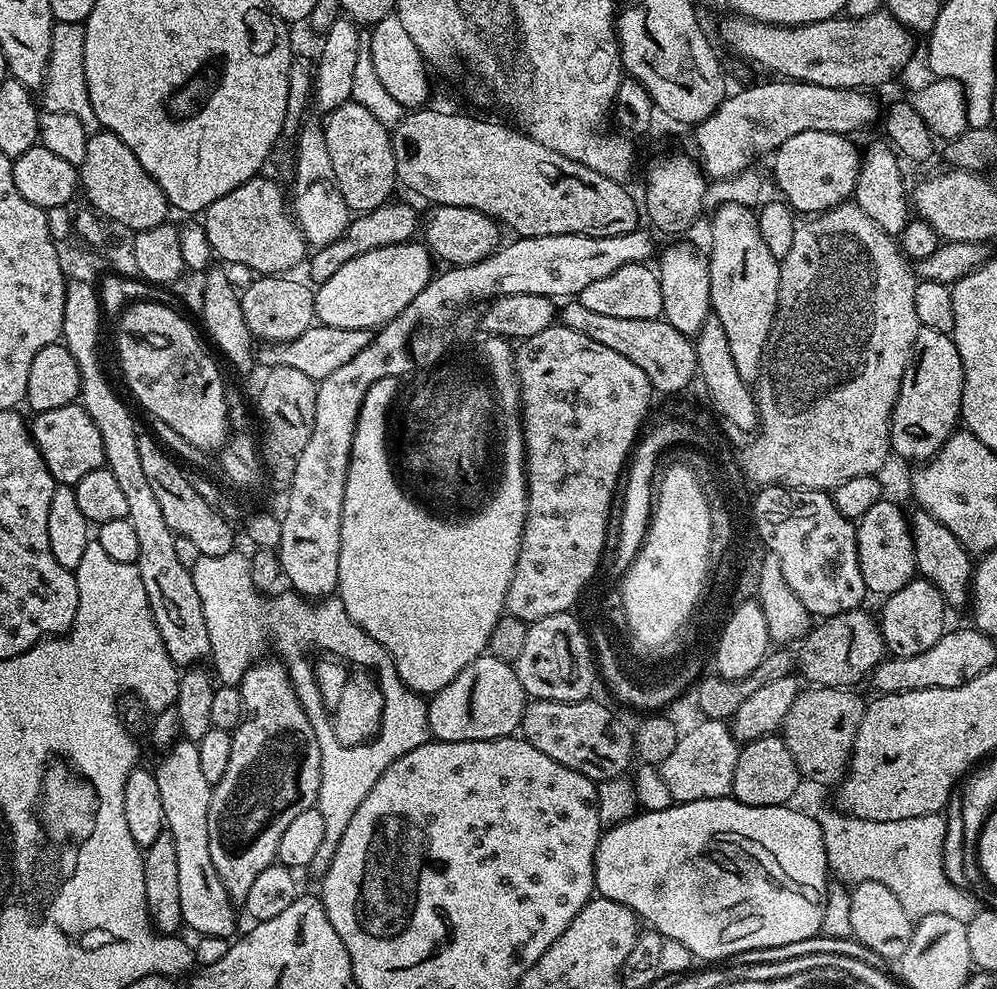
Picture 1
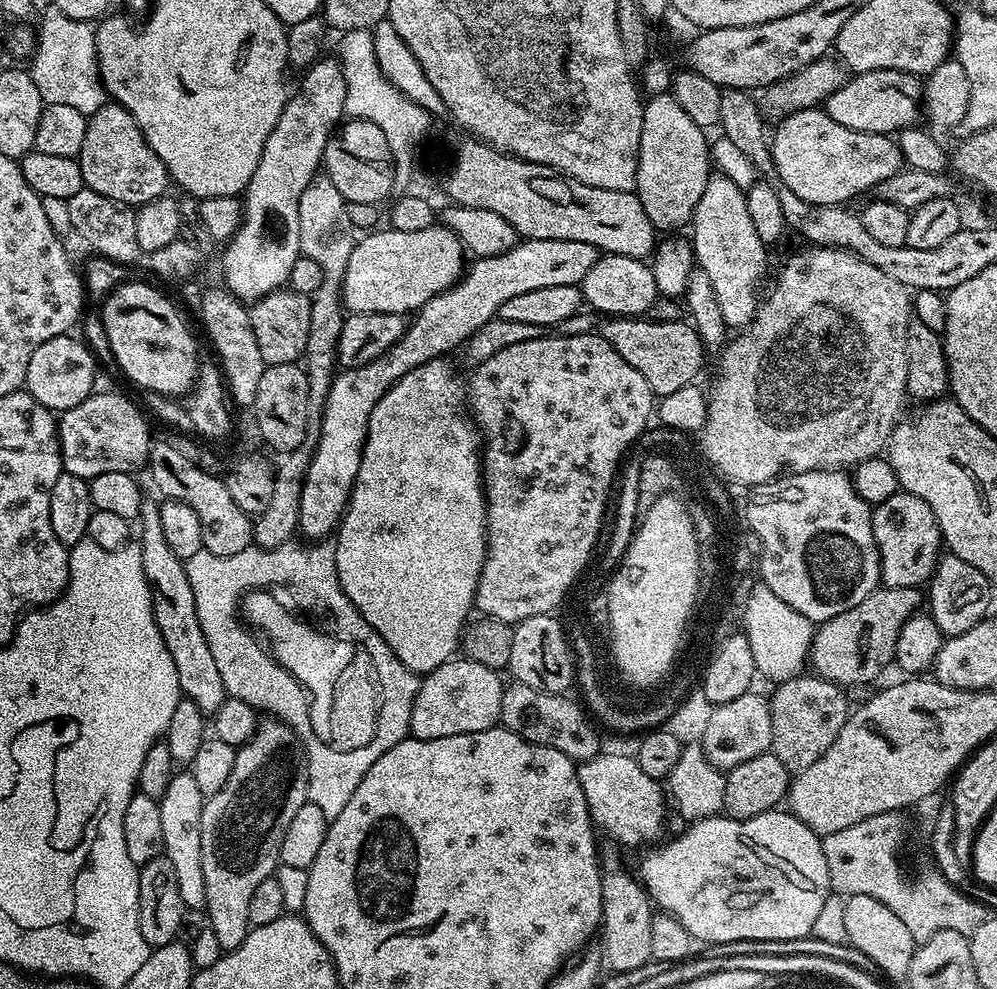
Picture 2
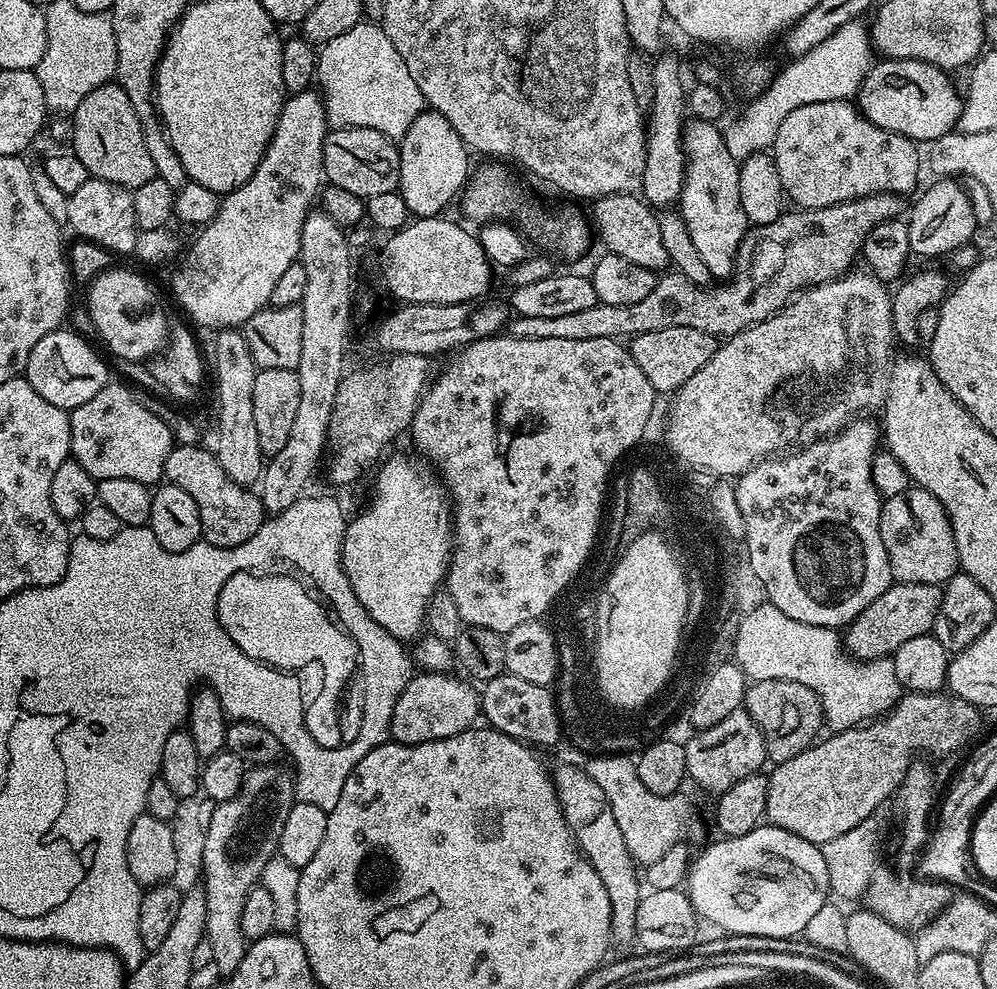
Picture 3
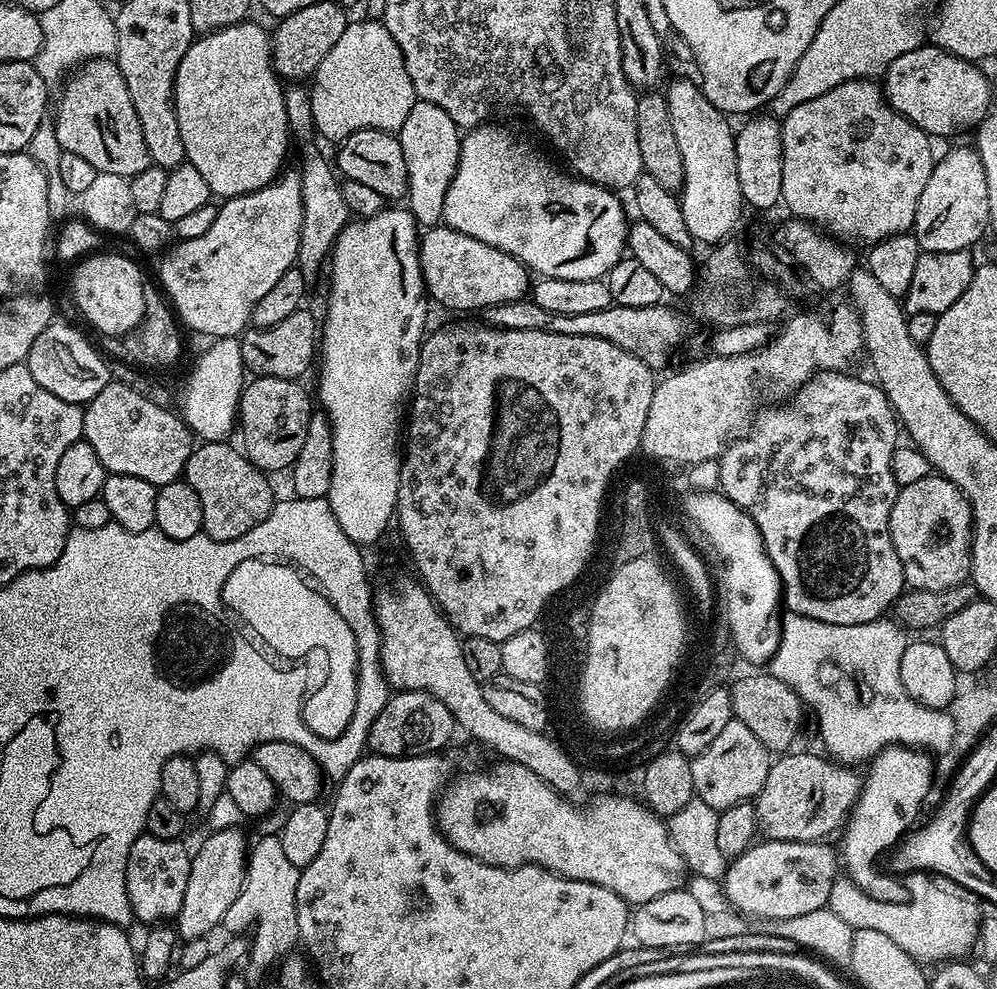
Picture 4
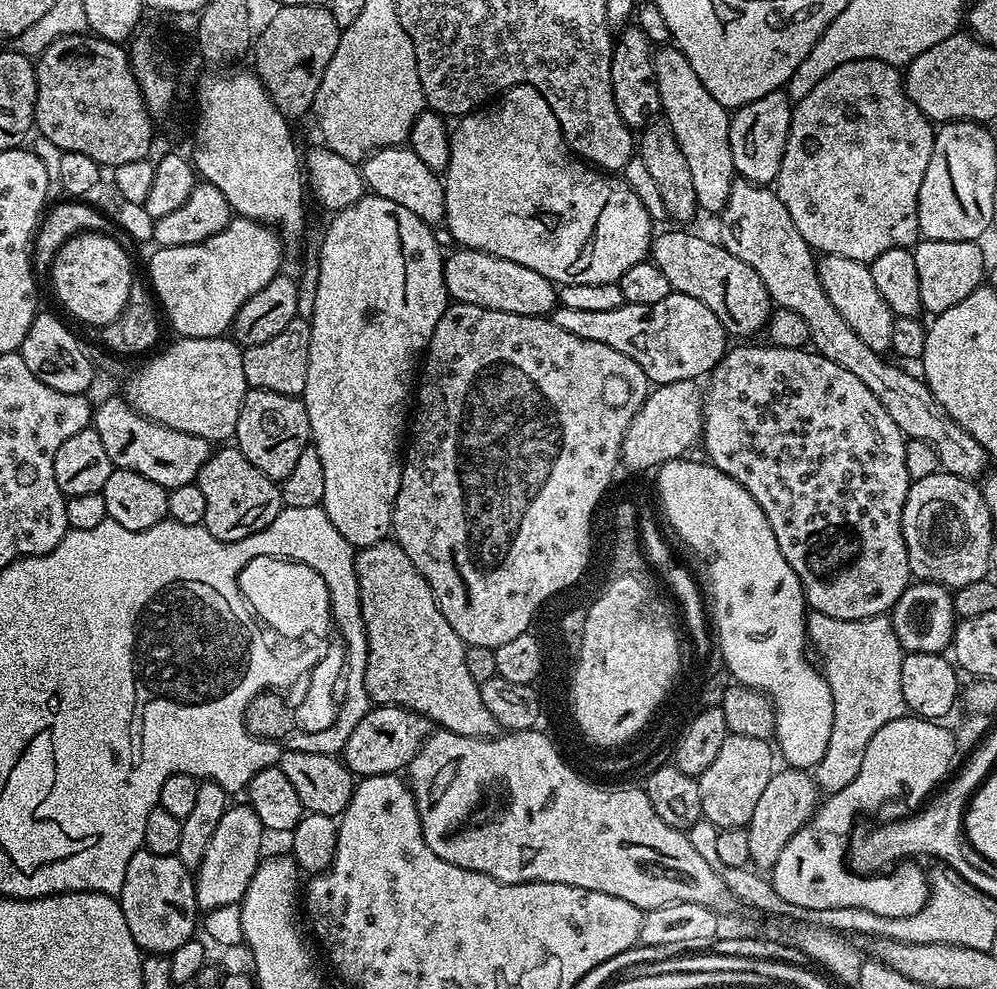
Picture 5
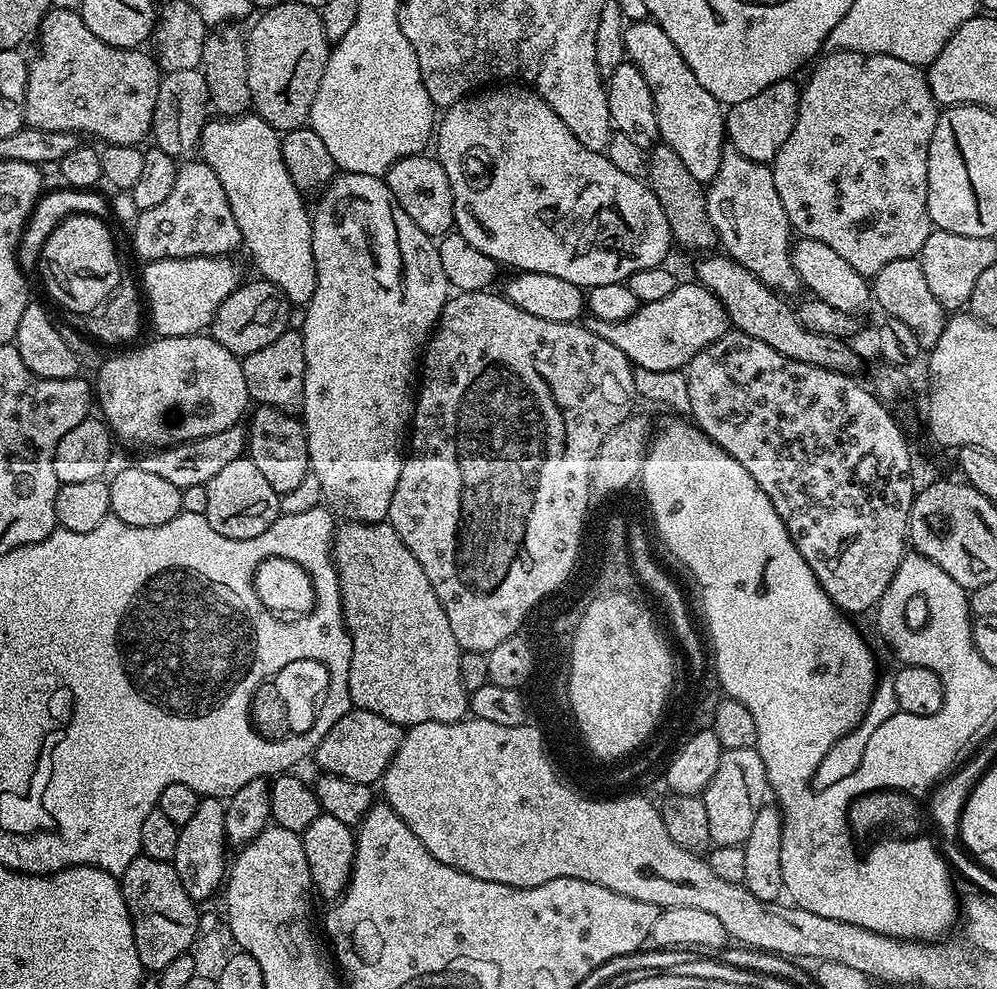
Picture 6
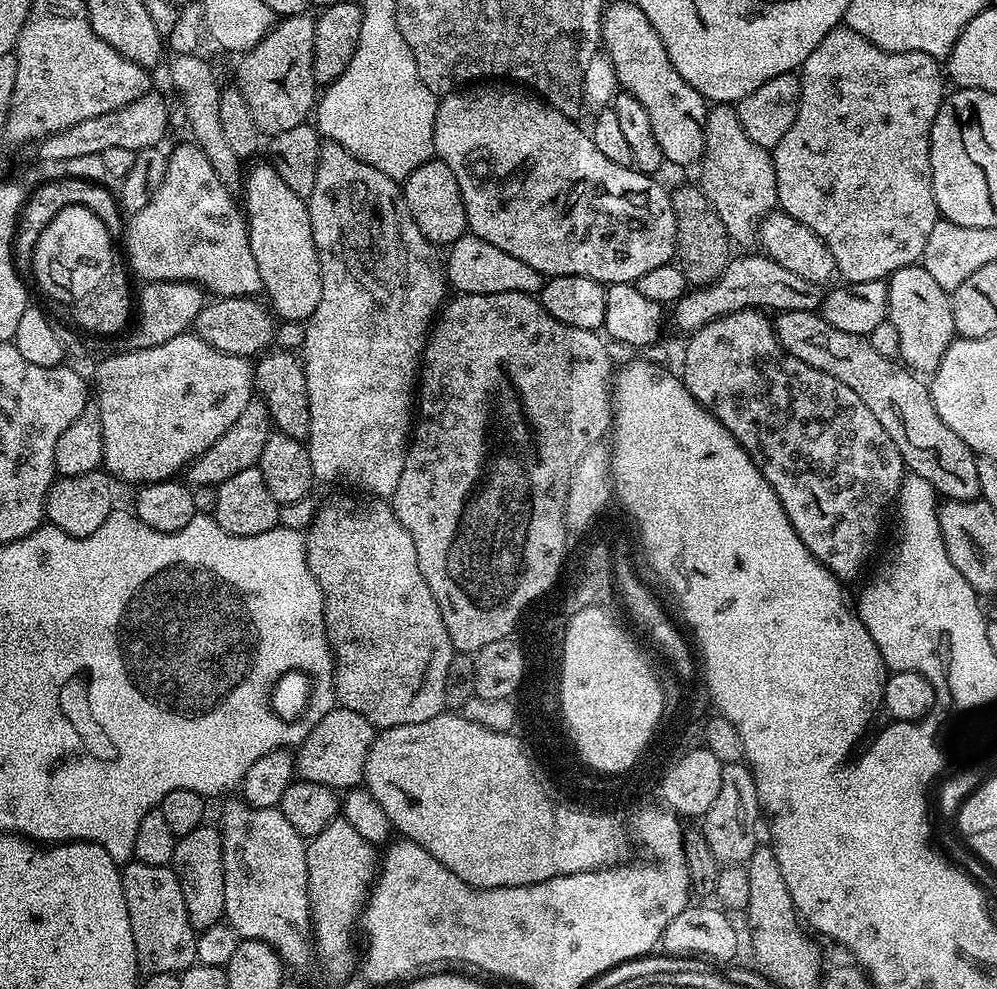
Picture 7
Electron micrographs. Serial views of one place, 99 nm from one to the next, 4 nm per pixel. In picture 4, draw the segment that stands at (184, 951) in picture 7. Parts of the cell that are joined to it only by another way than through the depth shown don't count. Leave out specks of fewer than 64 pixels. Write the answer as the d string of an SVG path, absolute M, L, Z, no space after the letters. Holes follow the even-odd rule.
M142 834L130 846L130 858L126 858L126 894L130 898L133 917L144 926L160 926L175 918L182 906L182 894L186 894L186 882L190 882L192 856L183 839L166 840Z

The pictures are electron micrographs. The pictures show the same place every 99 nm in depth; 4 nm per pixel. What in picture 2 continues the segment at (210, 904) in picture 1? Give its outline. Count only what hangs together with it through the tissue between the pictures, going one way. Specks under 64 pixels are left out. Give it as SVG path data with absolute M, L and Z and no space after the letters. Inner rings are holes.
M180 770L170 782L170 790L160 799L162 810L163 856L174 866L178 877L178 891L182 893L185 909L203 909L206 902L206 878L202 875L202 810L206 797L198 790L198 782L191 771Z

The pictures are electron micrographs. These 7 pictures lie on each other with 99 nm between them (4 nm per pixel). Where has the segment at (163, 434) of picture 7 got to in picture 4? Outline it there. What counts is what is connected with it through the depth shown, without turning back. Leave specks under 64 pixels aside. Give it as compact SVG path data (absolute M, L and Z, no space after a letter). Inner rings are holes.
M237 337L216 338L209 344L212 345L193 362L192 369L184 380L184 389L180 394L178 392L178 412L201 441L227 441L228 435L234 432L238 424L240 395L244 392L246 369Z

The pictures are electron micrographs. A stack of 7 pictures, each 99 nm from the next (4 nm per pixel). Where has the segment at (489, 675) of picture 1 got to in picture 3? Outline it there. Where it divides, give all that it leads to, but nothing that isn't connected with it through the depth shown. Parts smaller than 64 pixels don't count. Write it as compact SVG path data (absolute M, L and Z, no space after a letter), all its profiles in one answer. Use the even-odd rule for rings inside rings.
M417 671L402 690L394 708L391 739L397 744L421 744L450 738L473 727L482 716L480 694L475 687L471 688L473 685L467 679L459 678L464 679L446 672Z

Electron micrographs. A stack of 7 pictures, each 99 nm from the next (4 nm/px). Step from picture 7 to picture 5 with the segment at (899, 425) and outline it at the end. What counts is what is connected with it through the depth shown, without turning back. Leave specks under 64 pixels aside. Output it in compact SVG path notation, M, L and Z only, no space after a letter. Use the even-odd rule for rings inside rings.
M664 232L661 236L659 233L652 241L650 259L658 266L658 270L662 270L662 274L666 274L673 292L690 294L690 298L698 298L698 302L706 302L706 306L710 306L710 310L714 310L714 314L718 314L718 322L722 322L729 337L755 337L752 336L755 332L763 333L764 325L768 323L768 318L772 315L774 305L770 294L766 290L762 278L758 278L758 274L754 274L754 266L746 266L746 262L742 262L742 258L730 254L730 250L726 250L723 244L715 239L712 240L707 240L704 236L691 236L688 232Z

